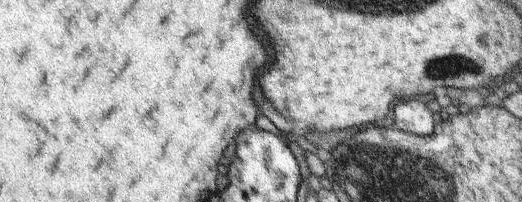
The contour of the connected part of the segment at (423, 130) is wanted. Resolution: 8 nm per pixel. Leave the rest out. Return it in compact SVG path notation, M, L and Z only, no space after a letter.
M416 98L399 101L393 112L395 113L393 126L406 133L427 136L433 134L435 130L433 113L426 104L417 101Z

